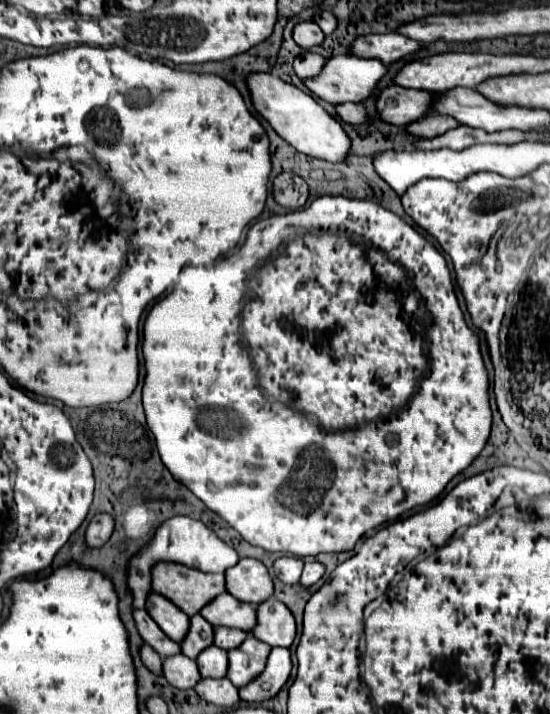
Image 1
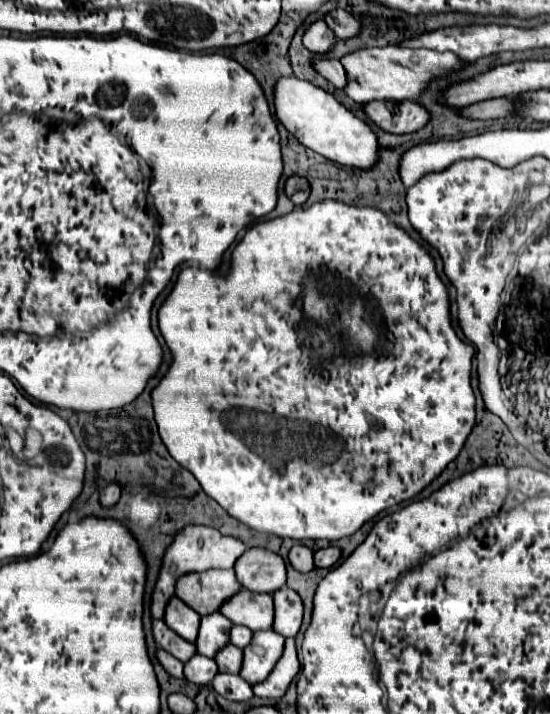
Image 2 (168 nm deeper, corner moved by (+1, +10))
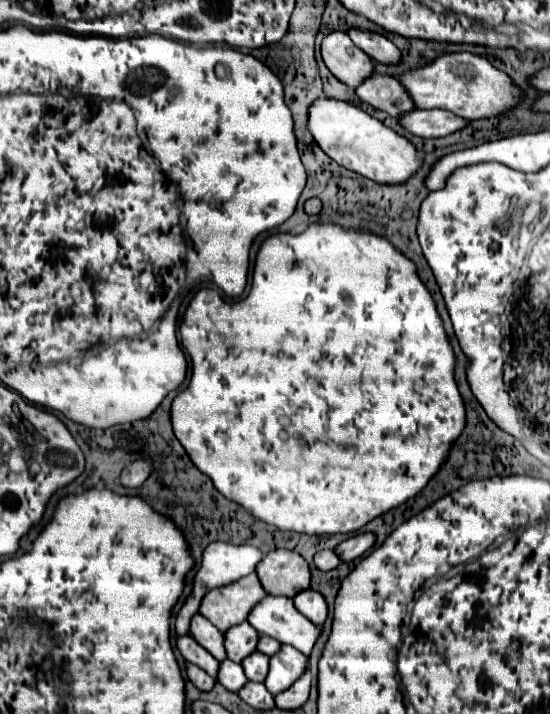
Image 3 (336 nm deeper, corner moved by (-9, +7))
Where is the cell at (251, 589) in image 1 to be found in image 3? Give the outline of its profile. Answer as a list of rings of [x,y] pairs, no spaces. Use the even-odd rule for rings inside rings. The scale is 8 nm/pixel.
[[[288,549],[270,551],[256,565],[256,575],[268,595],[294,597],[310,587],[310,569],[306,561]]]

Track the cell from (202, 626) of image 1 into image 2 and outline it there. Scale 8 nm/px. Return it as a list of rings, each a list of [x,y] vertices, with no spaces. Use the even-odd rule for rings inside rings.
[[[214,612],[210,616],[202,618],[200,634],[196,640],[198,654],[202,656],[216,656],[218,650],[222,650],[230,642],[230,628],[234,624],[222,616],[220,612]]]

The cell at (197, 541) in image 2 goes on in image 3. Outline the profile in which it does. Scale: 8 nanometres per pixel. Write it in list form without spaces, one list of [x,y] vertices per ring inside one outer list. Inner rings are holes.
[[[214,541],[210,543],[204,551],[202,551],[202,563],[198,567],[198,571],[194,573],[194,579],[192,579],[192,593],[188,595],[188,599],[184,601],[184,605],[180,607],[178,615],[176,615],[176,633],[178,635],[188,635],[188,623],[192,619],[194,613],[198,613],[198,607],[200,607],[200,601],[202,597],[206,595],[206,591],[214,589],[214,587],[220,587],[220,585],[226,585],[226,583],[232,583],[248,573],[252,573],[256,569],[256,563],[262,559],[262,551],[252,547],[252,545],[232,545],[232,543],[224,543],[224,541]]]

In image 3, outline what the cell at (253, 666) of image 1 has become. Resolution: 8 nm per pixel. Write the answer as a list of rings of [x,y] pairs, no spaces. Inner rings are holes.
[[[280,645],[280,651],[270,657],[270,671],[266,675],[264,685],[272,695],[278,695],[280,691],[288,689],[306,669],[308,657],[296,647]]]

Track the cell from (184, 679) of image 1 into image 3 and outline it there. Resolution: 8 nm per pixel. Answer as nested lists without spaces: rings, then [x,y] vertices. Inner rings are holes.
[[[230,659],[220,661],[220,675],[216,677],[216,683],[224,685],[228,691],[238,691],[244,683],[248,683],[240,663],[234,663]]]

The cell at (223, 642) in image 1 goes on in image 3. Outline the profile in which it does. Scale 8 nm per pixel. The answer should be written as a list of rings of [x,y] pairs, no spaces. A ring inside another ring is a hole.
[[[260,637],[260,643],[256,645],[258,647],[258,651],[260,653],[266,653],[266,655],[274,655],[278,649],[280,649],[280,643],[276,641],[276,639],[272,639],[272,637]]]

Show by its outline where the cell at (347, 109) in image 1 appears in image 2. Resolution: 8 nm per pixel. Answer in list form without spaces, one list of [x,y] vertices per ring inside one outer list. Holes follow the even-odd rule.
[[[382,100],[374,104],[366,104],[364,108],[376,126],[392,134],[418,132],[430,122],[430,112],[426,110],[426,106],[410,100],[404,102]]]

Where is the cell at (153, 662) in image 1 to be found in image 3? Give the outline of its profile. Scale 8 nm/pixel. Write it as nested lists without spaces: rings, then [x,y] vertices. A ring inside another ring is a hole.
[[[192,663],[186,665],[186,673],[188,673],[188,679],[190,679],[200,691],[210,691],[210,689],[214,687],[214,683],[216,683],[206,671],[202,671],[200,667],[196,667],[196,665],[192,665]]]

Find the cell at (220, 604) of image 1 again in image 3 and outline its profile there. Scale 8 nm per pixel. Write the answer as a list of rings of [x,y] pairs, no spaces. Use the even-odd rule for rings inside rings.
[[[266,595],[260,603],[256,603],[256,609],[248,613],[248,623],[256,627],[260,635],[294,645],[304,655],[310,655],[312,645],[320,635],[320,629],[300,615],[288,597]]]

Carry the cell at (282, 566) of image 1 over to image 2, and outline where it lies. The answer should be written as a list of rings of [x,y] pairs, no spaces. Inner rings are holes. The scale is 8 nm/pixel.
[[[294,546],[290,550],[290,564],[298,570],[298,572],[310,572],[314,570],[314,550],[308,546]]]

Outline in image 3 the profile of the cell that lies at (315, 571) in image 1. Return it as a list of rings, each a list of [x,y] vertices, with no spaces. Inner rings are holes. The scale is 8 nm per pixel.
[[[364,533],[364,535],[354,535],[346,541],[342,541],[334,551],[340,557],[342,563],[352,563],[354,559],[362,557],[372,545],[374,545],[376,537],[372,533]]]

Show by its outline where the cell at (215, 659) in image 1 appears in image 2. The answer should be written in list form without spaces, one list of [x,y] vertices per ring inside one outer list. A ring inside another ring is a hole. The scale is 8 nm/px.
[[[228,644],[226,648],[222,648],[222,652],[218,652],[216,660],[218,660],[220,672],[238,674],[242,668],[242,650],[234,644]]]

